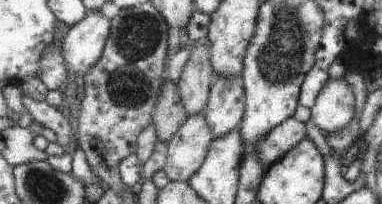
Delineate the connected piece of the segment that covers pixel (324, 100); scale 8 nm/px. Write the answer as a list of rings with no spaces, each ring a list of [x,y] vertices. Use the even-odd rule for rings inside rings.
[[[333,77],[324,84],[319,92],[318,99],[311,109],[312,123],[326,135],[338,133],[354,117],[354,97],[352,86],[346,83],[346,79],[334,79]]]

